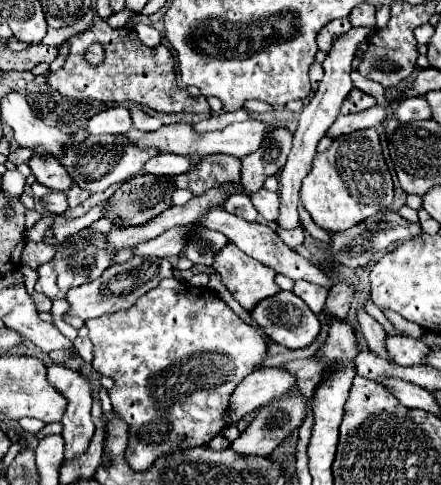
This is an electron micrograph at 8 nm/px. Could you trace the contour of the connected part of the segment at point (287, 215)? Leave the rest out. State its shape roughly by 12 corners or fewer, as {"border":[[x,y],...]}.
{"border":[[372,31],[334,39],[280,173],[278,227],[298,227],[300,183],[352,91],[352,59]]}

